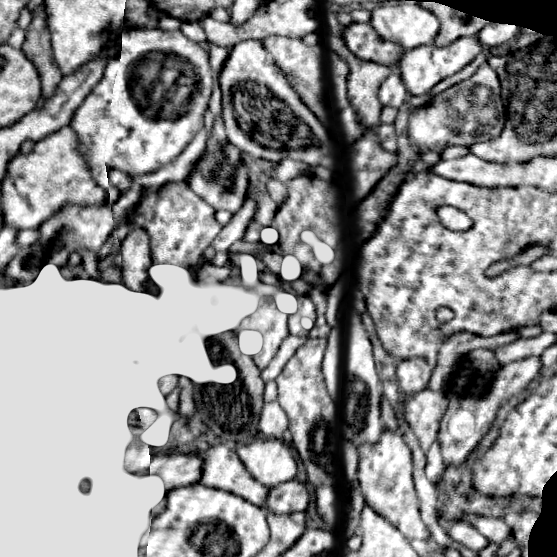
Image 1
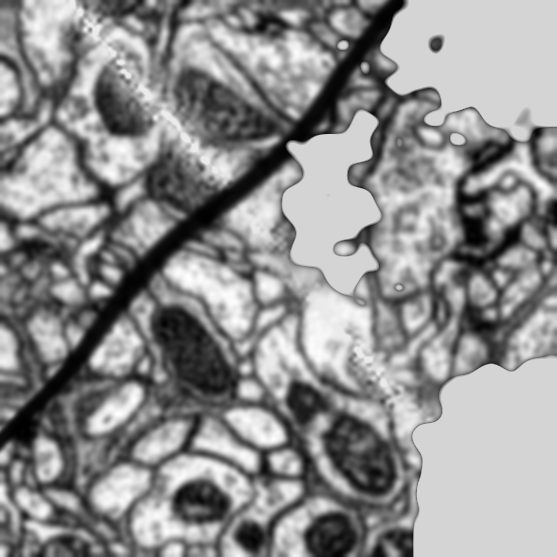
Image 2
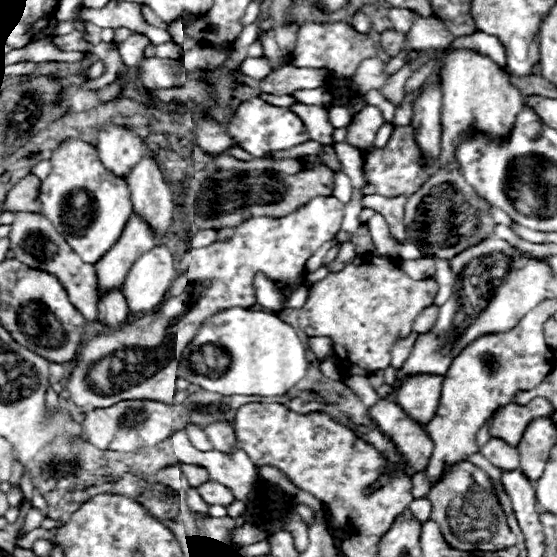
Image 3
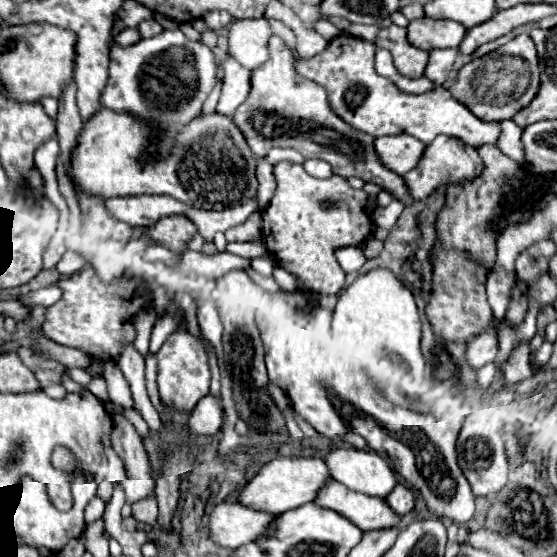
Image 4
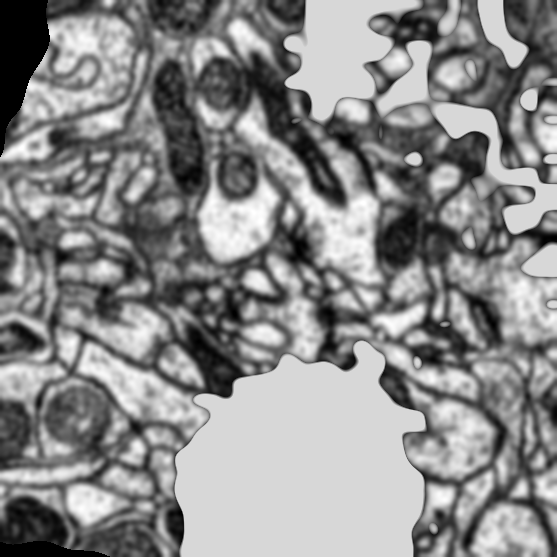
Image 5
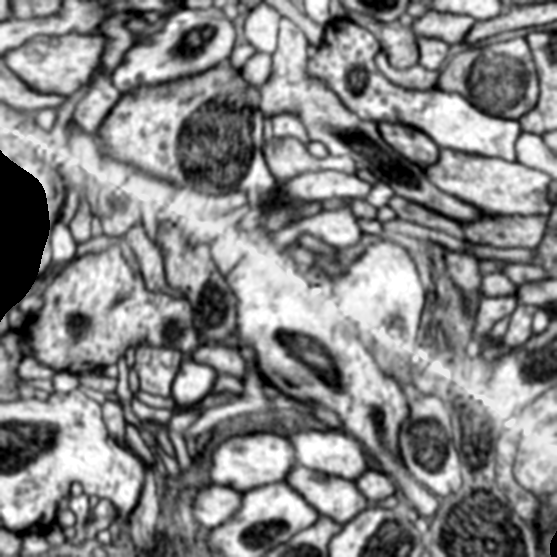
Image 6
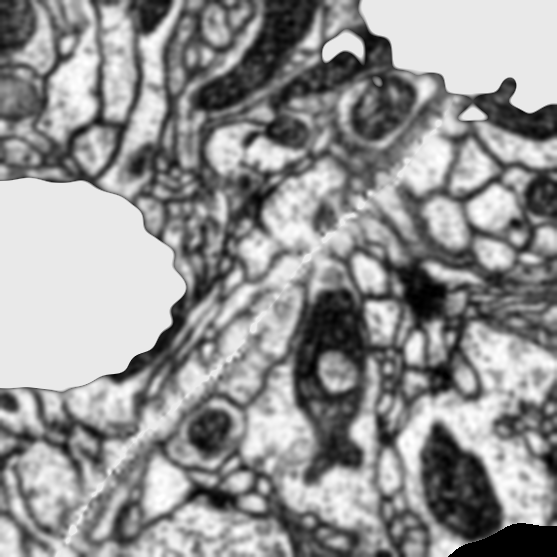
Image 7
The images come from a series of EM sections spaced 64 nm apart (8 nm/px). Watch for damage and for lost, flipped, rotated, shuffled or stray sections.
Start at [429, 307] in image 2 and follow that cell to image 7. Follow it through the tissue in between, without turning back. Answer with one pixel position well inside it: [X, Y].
[214, 30]

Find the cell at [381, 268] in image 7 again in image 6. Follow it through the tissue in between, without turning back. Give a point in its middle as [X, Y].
[193, 383]

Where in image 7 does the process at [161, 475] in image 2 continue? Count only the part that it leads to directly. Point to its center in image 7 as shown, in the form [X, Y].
[494, 211]

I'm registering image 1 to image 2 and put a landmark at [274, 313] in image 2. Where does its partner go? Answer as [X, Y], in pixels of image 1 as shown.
[303, 338]

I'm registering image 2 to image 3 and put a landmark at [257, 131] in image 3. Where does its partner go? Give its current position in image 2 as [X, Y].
[117, 349]

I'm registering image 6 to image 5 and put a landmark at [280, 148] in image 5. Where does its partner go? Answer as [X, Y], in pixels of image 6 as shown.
[372, 390]

